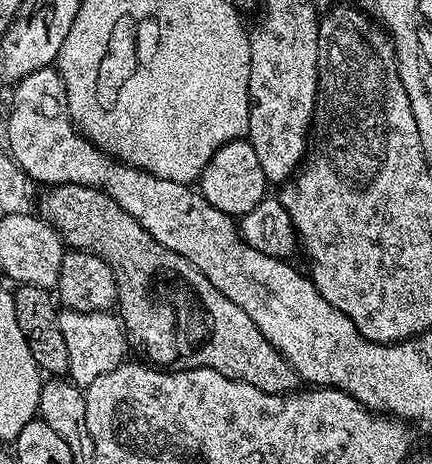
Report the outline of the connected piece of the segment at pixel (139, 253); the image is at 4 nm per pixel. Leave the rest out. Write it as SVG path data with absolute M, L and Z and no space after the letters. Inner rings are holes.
M76 183L51 185L44 191L47 192L44 195L42 192L37 203L38 214L44 222L59 233L68 248L100 255L109 265L109 269L113 269L113 277L119 290L117 314L130 346L134 350L136 347L148 364L158 365L163 369L174 368L177 371L202 367L213 369L221 373L221 377L241 379L245 385L253 385L253 389L261 389L270 395L285 395L300 386L298 373L263 336L261 329L253 325L249 313L233 305L233 301L229 301L225 293L217 290L209 281L209 277L205 277L205 273L185 261L185 257L173 253L173 249L164 249L156 239L149 237L143 226L133 217L129 217L129 213L125 213L125 209L121 209L121 205L113 201L113 197L109 197L97 187Z

